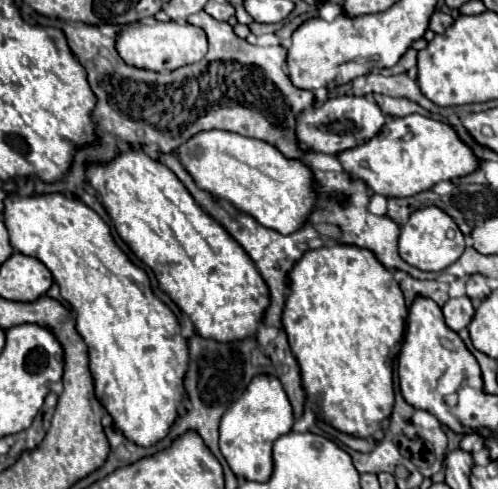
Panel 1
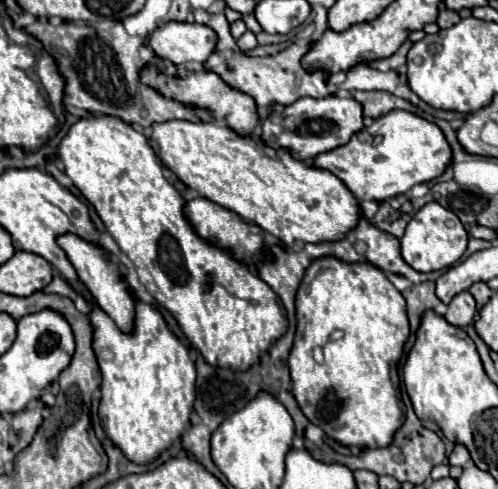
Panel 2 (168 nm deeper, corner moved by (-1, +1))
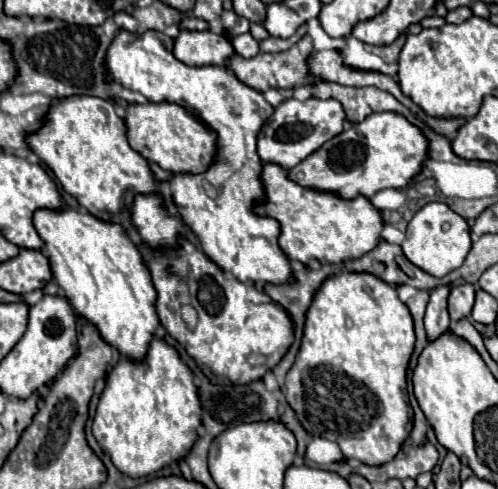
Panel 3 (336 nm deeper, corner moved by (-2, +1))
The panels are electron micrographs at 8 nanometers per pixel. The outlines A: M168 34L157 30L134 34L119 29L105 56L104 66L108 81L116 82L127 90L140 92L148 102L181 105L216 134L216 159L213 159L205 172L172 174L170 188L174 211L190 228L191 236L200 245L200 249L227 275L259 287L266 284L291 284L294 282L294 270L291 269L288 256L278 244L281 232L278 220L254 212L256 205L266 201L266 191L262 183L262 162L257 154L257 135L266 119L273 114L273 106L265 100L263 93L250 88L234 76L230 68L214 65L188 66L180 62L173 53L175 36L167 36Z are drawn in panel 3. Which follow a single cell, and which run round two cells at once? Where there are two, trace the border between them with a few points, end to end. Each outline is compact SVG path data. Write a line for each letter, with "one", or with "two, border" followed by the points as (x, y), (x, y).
A: one

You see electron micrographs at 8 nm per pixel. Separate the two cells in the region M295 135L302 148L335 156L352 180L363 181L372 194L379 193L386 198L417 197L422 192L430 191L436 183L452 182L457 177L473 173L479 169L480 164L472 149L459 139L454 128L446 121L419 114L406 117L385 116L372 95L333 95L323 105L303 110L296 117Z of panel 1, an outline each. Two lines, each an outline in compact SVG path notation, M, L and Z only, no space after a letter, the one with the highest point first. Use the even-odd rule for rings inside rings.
M333 95L323 105L305 109L296 117L295 135L297 142L305 150L334 156L346 149L363 145L364 141L375 137L385 123L386 116L376 105L372 95Z
M419 114L406 115L406 117L386 116L386 123L375 137L369 141L364 141L363 145L346 149L346 151L336 153L334 156L343 165L344 172L348 173L352 180L363 181L372 194L379 193L386 198L417 197L422 192L430 191L436 183L452 182L457 177L464 177L473 173L479 169L480 164L472 149L459 139L451 125L446 121Z

